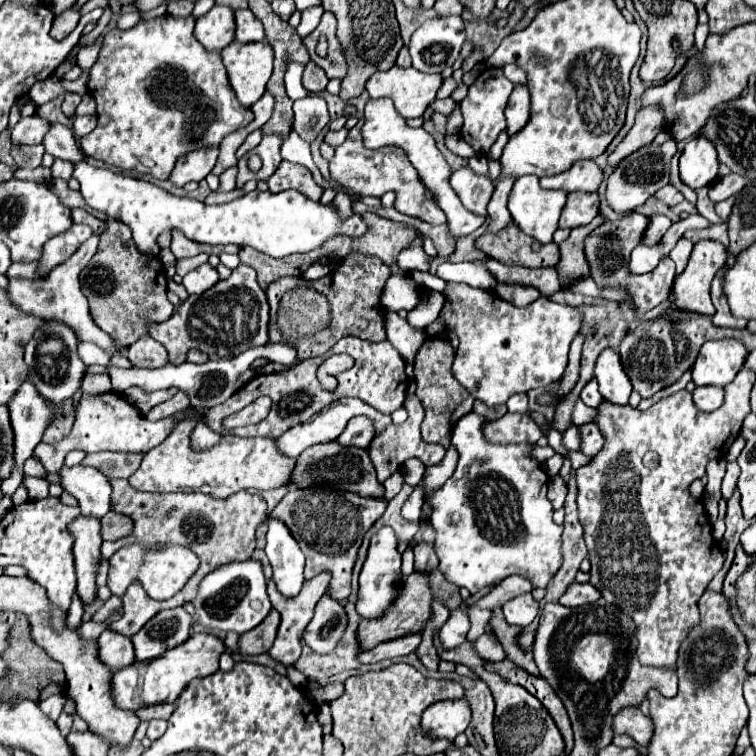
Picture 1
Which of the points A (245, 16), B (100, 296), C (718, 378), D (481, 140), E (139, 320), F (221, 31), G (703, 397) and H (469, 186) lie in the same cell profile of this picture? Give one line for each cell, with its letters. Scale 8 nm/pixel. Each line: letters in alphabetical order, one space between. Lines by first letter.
A
B E
C
D
F
G
H

